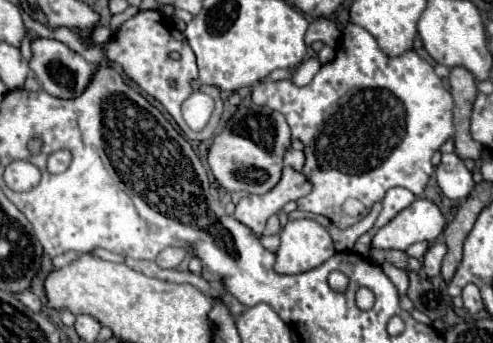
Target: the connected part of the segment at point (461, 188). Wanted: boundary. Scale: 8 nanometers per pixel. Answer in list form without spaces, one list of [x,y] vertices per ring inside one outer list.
[[[456,152],[442,154],[442,162],[436,168],[436,178],[442,194],[452,200],[466,198],[474,188],[472,174],[466,170],[462,158]]]

